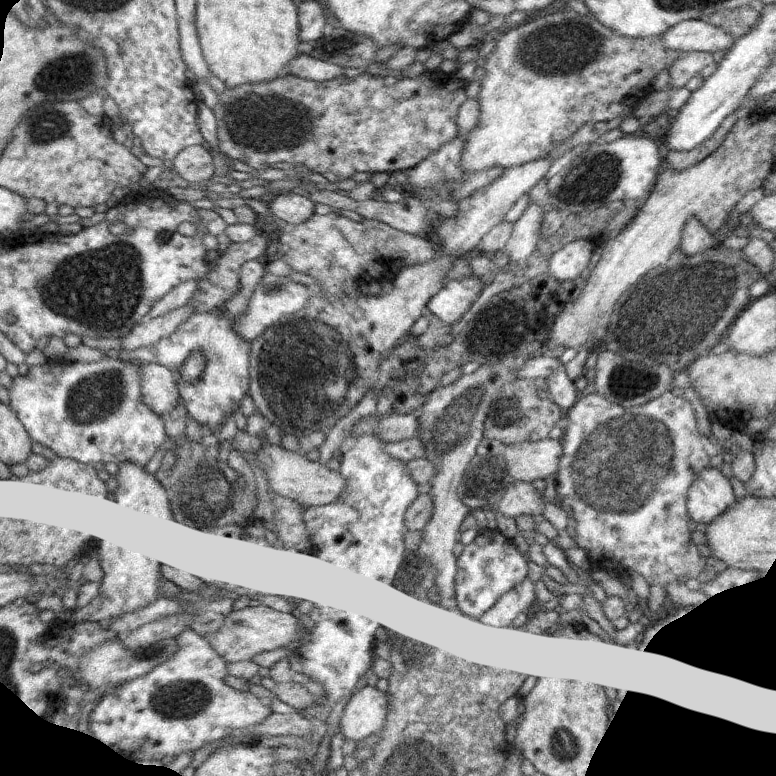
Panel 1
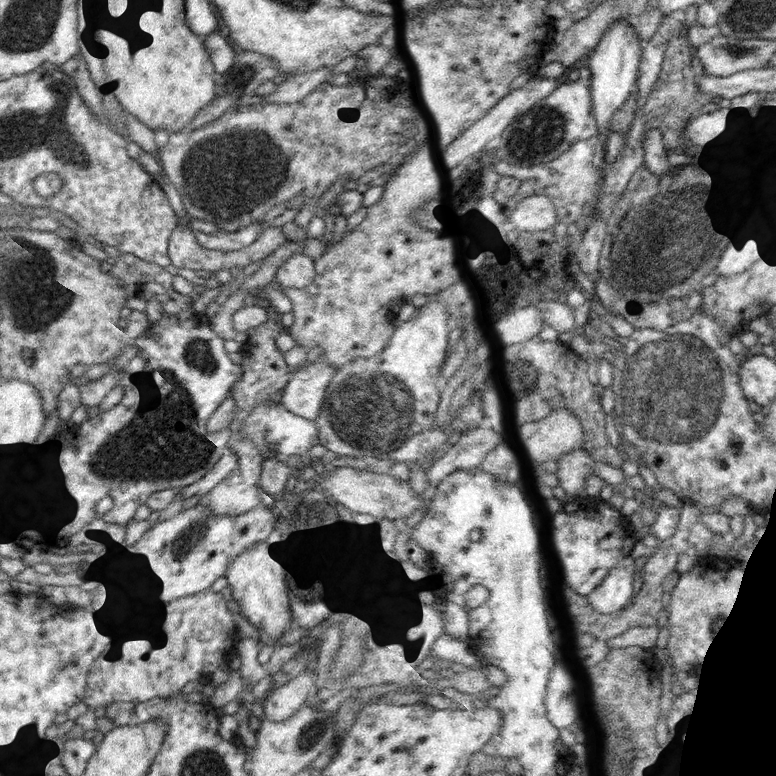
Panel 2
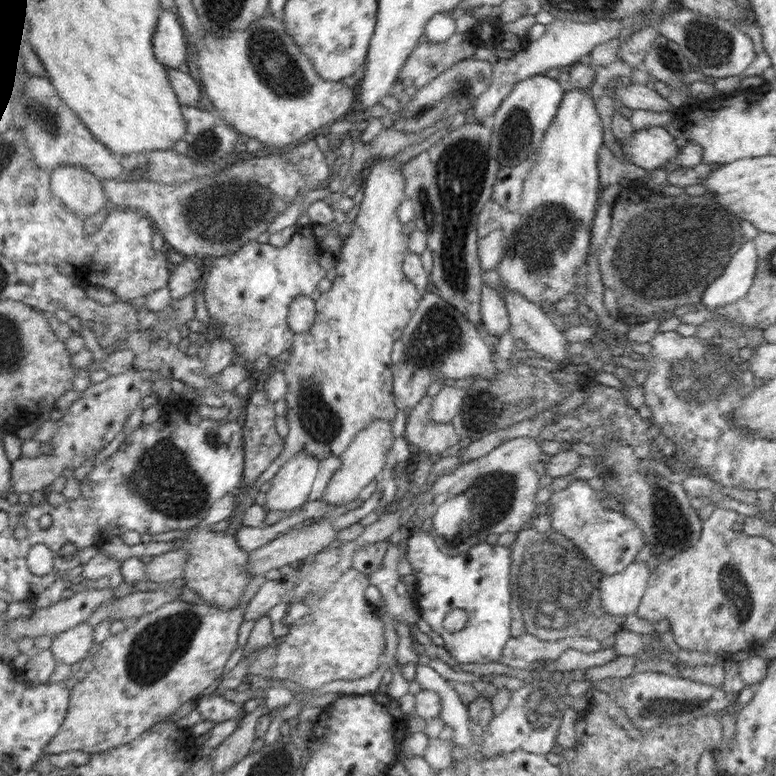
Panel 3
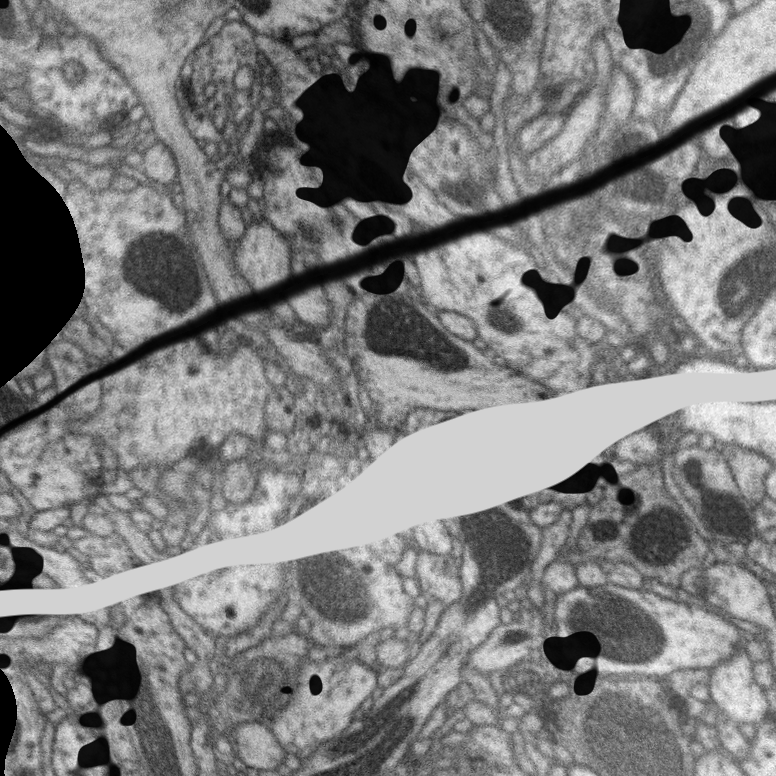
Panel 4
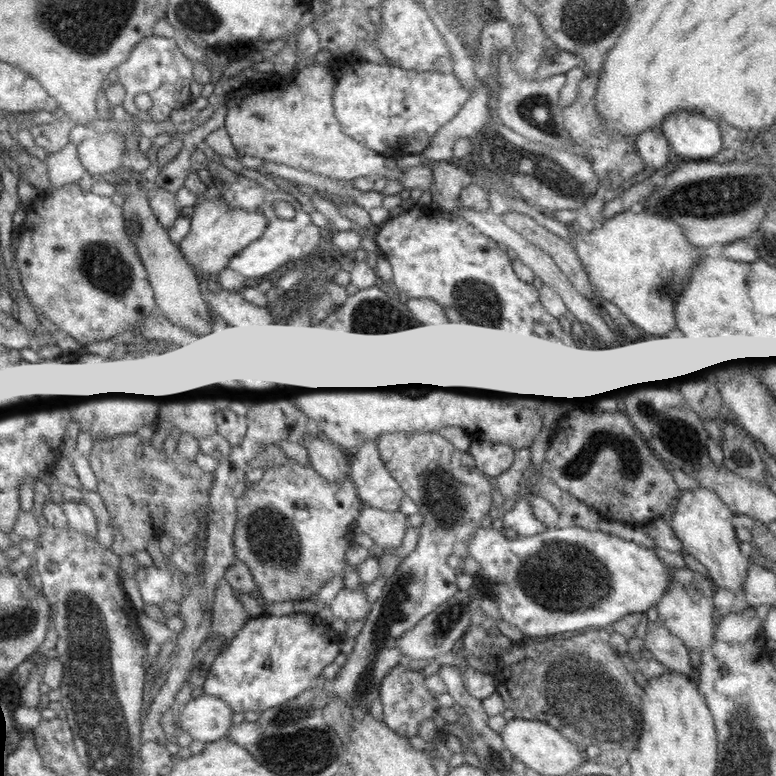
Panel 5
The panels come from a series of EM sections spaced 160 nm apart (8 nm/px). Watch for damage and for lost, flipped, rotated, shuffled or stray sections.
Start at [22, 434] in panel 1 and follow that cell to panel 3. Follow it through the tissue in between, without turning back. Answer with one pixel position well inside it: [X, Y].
[71, 645]

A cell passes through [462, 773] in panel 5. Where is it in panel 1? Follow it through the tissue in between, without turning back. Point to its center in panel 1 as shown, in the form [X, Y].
[710, 494]

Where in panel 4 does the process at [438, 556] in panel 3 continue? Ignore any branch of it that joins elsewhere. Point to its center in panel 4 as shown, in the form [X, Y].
[226, 603]

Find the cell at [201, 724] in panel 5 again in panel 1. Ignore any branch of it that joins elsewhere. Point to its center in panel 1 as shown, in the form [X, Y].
[505, 612]

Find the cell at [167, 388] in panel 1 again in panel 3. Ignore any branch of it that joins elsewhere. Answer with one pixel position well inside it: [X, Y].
[166, 567]

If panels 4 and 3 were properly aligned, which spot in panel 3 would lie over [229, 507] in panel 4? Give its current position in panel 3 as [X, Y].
[419, 601]

